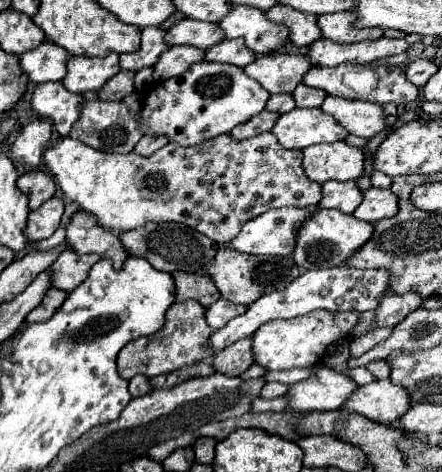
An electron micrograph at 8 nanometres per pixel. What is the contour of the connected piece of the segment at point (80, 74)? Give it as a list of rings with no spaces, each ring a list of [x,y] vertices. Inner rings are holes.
[[[109,54],[105,58],[73,56],[67,62],[67,78],[63,80],[69,92],[97,92],[107,80],[119,72],[119,54]]]

